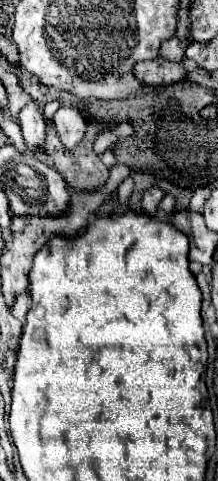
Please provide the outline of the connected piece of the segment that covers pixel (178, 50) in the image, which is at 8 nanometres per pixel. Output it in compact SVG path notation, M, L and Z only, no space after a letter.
M178 37L164 41L164 45L160 47L160 55L168 61L182 61L184 59L184 49L188 43L180 43Z

